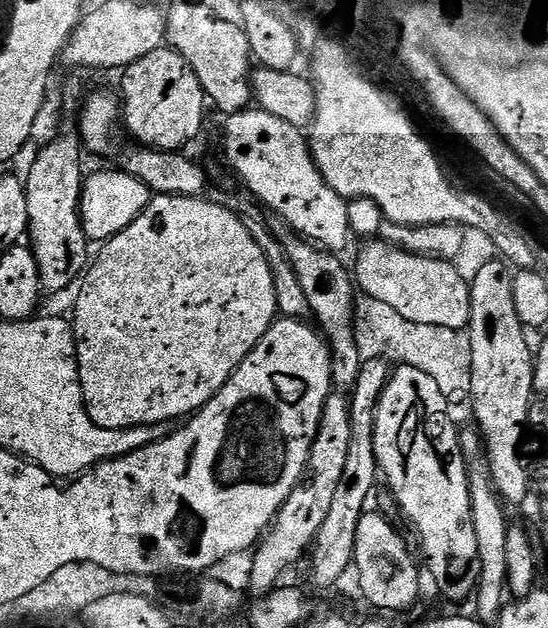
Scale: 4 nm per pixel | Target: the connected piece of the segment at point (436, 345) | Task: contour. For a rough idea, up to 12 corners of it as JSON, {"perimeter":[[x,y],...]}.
{"perimeter":[[387,304],[355,307],[362,364],[387,360],[439,381],[457,409],[471,389],[471,345],[456,329],[411,323]]}

